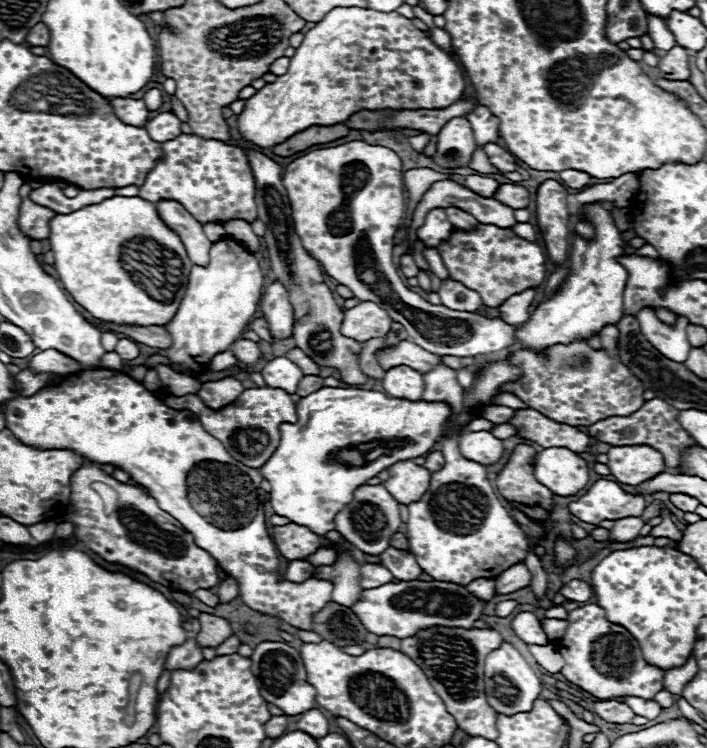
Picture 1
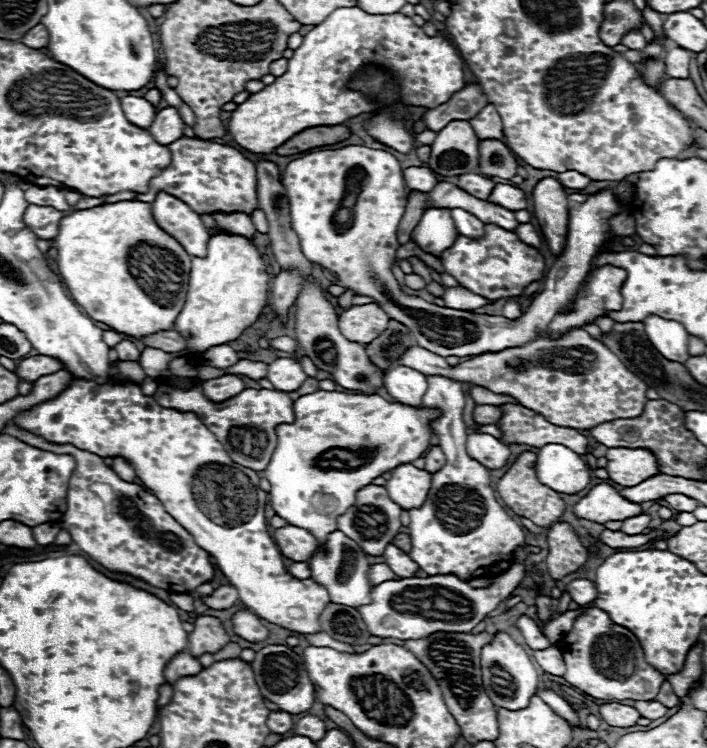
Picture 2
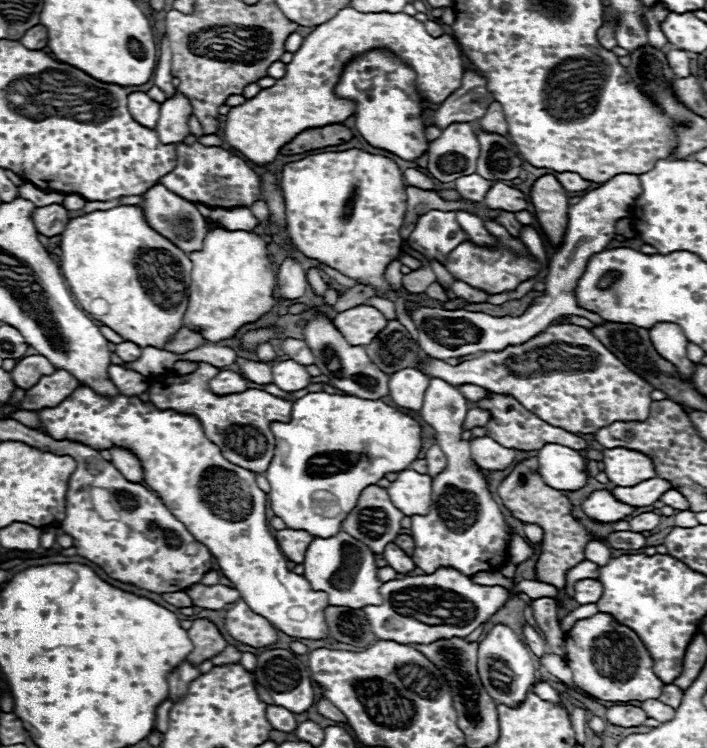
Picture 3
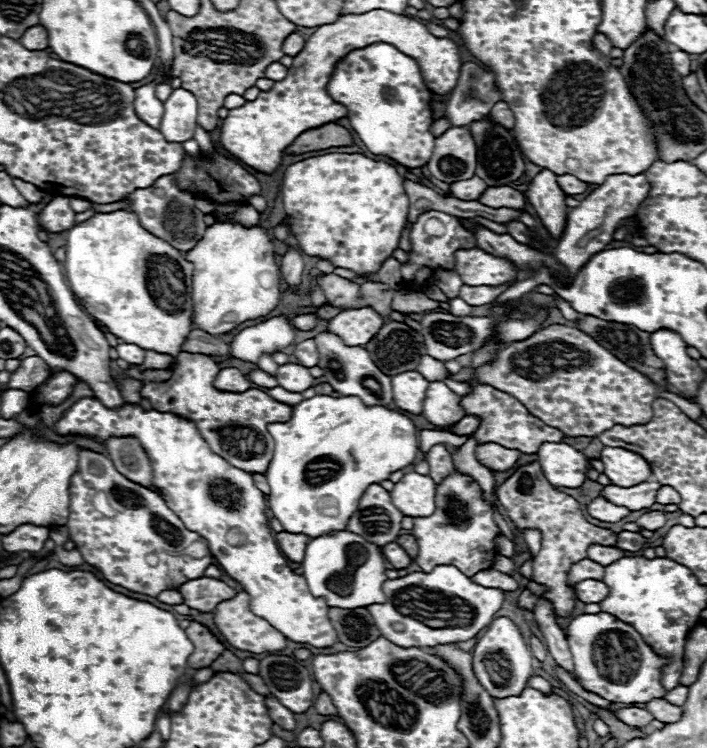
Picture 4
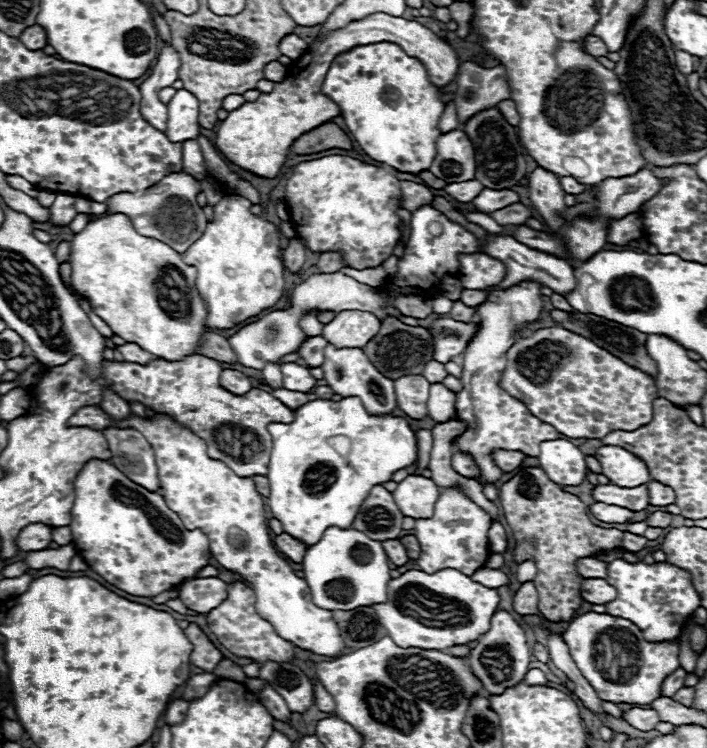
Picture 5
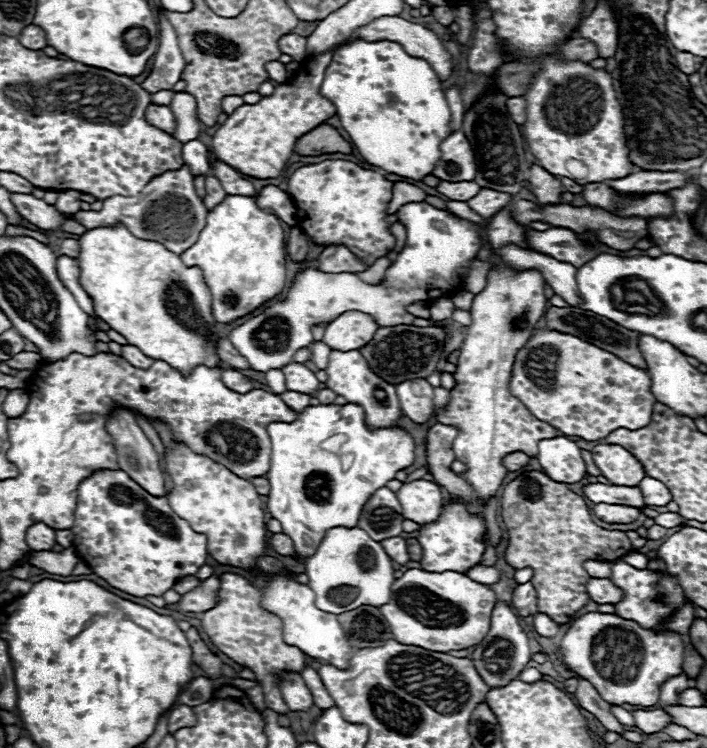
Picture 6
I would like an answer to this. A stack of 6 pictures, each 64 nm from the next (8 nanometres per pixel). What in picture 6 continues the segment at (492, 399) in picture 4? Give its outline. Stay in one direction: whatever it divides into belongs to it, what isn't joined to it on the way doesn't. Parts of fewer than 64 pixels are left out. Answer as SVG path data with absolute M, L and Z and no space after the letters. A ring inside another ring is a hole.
M506 204L502 210L498 210L490 218L490 222L484 226L484 230L488 234L488 244L492 246L492 252L494 252L494 262L492 262L494 266L490 268L490 274L486 278L486 290L482 290L482 294L478 294L472 302L472 310L470 310L472 326L468 328L466 338L460 346L460 356L458 356L458 364L456 364L456 372L454 372L456 388L450 390L450 402L446 404L446 408L436 410L436 414L434 414L436 422L458 428L458 436L456 436L452 448L454 448L456 460L466 464L466 468L468 468L464 474L460 474L460 478L472 486L472 490L478 494L480 502L468 502L460 496L456 496L456 498L458 498L458 502L466 504L466 510L470 510L470 514L476 514L476 516L484 516L484 506L488 504L488 500L492 496L496 496L498 488L502 486L504 476L508 474L506 466L502 464L502 458L506 454L520 450L520 452L534 456L534 454L538 454L536 444L542 438L554 438L554 436L562 434L560 430L552 428L548 422L542 422L536 416L532 416L530 410L518 398L514 398L510 394L510 374L512 374L512 366L514 366L514 354L534 336L536 324L542 318L542 314L546 312L546 302L548 302L548 298L544 296L544 278L542 278L542 274L538 274L538 270L516 272L498 256L498 250L510 242L514 242L516 246L526 246L526 250L530 250L530 246L526 242L528 226L520 226L512 218L510 206L512 204Z

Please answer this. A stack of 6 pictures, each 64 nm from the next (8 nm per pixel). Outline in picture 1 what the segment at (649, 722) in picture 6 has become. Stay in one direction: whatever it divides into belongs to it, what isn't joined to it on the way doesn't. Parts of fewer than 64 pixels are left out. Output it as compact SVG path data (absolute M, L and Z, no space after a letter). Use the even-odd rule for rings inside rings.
M600 700L594 704L594 712L612 724L630 724L632 718L636 716L626 704L616 702L616 700Z

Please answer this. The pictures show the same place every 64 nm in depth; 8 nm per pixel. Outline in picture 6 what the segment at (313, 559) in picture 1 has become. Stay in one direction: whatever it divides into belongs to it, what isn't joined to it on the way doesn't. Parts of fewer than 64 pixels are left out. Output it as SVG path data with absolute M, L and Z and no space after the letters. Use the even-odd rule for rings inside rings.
M358 404L310 406L290 424L272 422L268 426L268 434L272 440L272 466L266 474L266 480L270 482L266 506L272 518L282 524L282 532L294 542L298 562L306 562L306 558L310 558L310 554L318 550L322 538L326 536L326 530L336 526L356 528L358 514L362 514L366 498L370 498L370 494L374 494L378 486L386 486L386 482L392 480L398 470L404 470L414 462L414 440L408 436L408 432L402 428L384 428L370 432L364 424L364 410ZM332 436L338 436L340 440L330 442L330 448L326 448L326 440Z

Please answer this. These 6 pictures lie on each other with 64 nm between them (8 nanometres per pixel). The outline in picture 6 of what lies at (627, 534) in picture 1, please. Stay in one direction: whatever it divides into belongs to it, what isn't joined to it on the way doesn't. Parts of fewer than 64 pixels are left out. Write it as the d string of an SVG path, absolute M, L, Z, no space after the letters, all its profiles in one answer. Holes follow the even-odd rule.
M664 512L654 522L660 524L660 526L664 526L664 528L676 528L676 526L682 528L682 526L688 526L688 520L682 518L678 512Z

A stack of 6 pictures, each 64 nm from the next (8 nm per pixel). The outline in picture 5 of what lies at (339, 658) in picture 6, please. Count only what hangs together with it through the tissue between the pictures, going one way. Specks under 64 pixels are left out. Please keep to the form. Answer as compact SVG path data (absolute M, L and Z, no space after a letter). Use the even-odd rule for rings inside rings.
M158 414L150 420L132 416L122 422L144 434L156 454L160 476L160 494L166 498L186 528L202 530L210 540L210 554L232 572L238 572L256 592L256 610L262 618L270 620L276 632L294 646L326 656L340 658L344 654L344 640L330 610L322 610L312 602L308 584L294 576L294 570L270 540L262 494L256 490L252 478L236 476L224 462L206 454L206 444L192 432L182 430L168 416Z

